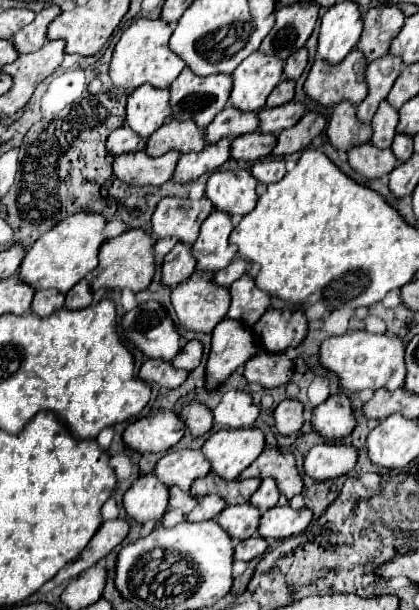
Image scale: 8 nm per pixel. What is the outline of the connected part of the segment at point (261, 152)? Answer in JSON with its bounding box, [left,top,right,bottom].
[232,132,278,160]

